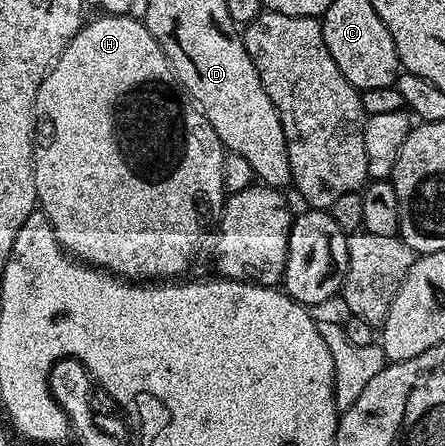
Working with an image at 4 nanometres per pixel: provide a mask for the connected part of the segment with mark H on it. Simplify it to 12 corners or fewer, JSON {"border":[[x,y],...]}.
{"border":[[87,21],[34,101],[65,253],[178,280],[224,149],[145,21]]}

